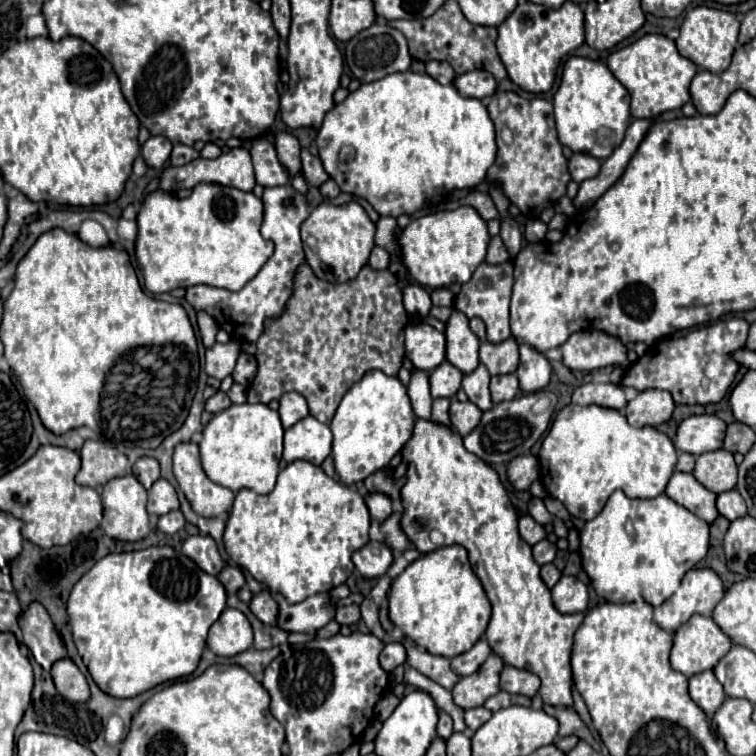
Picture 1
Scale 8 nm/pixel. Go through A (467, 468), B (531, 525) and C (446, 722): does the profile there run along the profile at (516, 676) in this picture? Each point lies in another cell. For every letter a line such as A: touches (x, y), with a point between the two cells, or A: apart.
A: touches (532, 672)
B: apart
C: apart

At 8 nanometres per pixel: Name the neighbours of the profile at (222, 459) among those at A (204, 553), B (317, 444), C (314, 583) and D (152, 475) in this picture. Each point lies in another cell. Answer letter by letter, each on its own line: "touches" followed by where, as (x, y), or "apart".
A: apart
B: touches (283, 443)
C: touches (257, 492)
D: apart

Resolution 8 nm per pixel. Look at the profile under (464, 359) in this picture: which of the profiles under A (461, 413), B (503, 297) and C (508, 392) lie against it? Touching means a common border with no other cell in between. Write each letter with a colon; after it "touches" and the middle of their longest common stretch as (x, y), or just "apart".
A: apart
B: touches (461, 312)
C: apart

